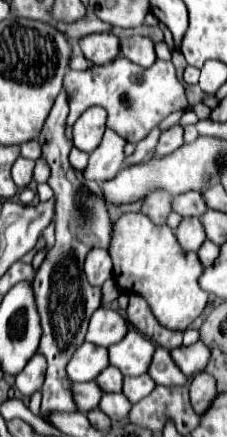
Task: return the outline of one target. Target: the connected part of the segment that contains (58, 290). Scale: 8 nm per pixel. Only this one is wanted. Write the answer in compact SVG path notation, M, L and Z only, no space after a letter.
M62 89L44 123L44 129L38 135L38 141L42 145L42 157L48 161L52 169L48 185L54 189L56 195L56 217L54 217L56 243L48 251L32 283L36 309L42 325L42 339L38 345L38 353L42 353L48 361L46 381L42 387L42 409L40 409L42 419L48 419L50 413L54 411L58 413L78 411L72 393L72 381L66 373L66 365L70 363L74 351L86 341L84 337L88 331L88 321L92 313L100 307L100 289L92 289L92 285L86 281L84 261L86 255L96 247L110 249L112 231L114 231L114 221L110 219L100 183L82 179L82 175L68 163L68 151L72 147L72 141L64 137L66 117L68 117L68 97L66 91Z

